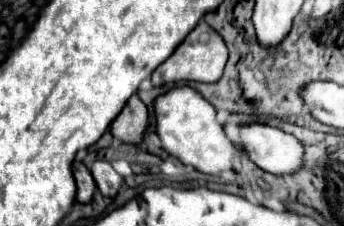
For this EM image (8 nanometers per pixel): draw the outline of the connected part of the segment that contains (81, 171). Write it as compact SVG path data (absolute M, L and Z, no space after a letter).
M74 162L74 178L76 178L76 186L78 186L78 192L76 192L76 200L78 202L90 202L92 200L92 194L94 194L94 178L90 174L90 170L82 164L82 162Z

